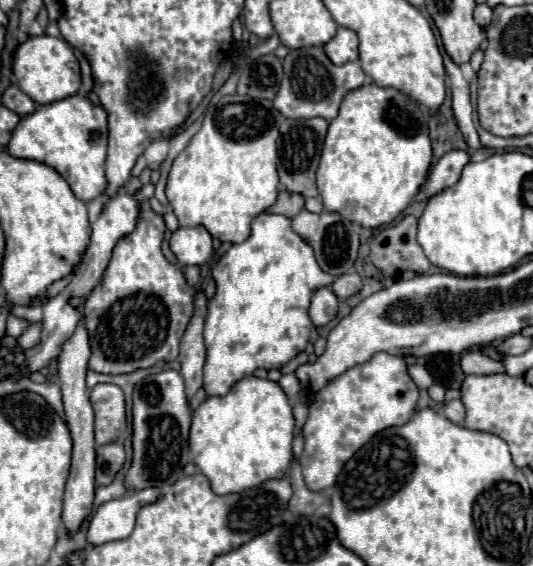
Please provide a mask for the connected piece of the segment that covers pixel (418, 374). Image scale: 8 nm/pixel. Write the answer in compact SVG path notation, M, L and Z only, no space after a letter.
M408 368L408 374L416 382L418 388L428 388L434 384L434 378L430 376L430 372L426 368Z

